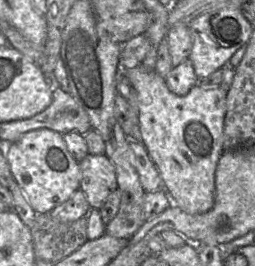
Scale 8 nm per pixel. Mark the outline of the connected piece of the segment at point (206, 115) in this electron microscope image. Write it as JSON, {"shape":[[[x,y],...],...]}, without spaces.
{"shape":[[[141,64],[123,70],[123,77],[135,90],[139,105],[139,127],[142,144],[163,180],[163,188],[173,204],[188,214],[202,214],[214,205],[214,175],[217,162],[223,152],[223,128],[227,92],[221,88],[204,89],[198,83],[184,96],[172,93],[165,78],[155,70],[147,70]]]}

